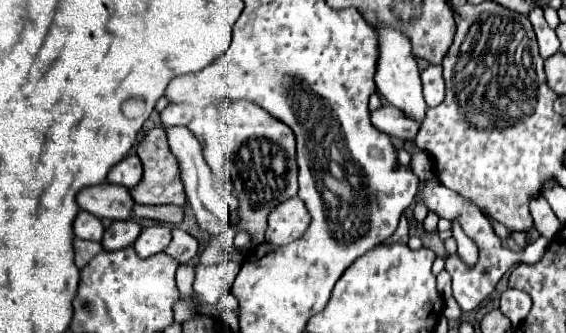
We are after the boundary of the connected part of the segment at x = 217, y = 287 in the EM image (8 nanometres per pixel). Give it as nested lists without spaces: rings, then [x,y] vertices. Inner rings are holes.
[[[223,261],[213,267],[197,267],[193,289],[203,297],[205,303],[213,305],[231,287],[239,267],[241,265],[235,261]]]

